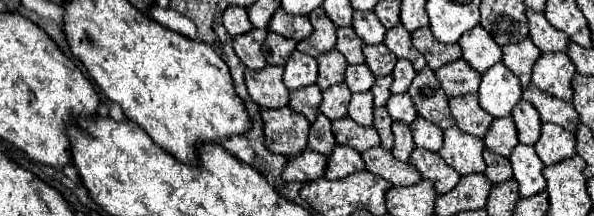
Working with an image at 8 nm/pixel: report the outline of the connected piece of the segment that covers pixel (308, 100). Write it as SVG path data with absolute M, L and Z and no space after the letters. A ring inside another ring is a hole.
M308 85L302 89L296 89L290 93L290 107L298 113L302 113L310 123L314 123L314 117L320 109L322 103L322 91L318 89L318 85Z

